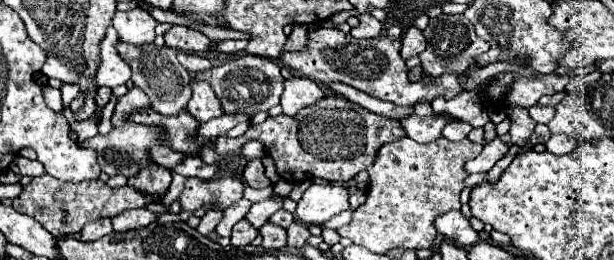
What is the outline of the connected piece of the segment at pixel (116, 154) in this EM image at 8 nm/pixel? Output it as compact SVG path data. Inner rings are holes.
M124 122L120 128L112 128L108 134L96 134L94 138L88 138L84 142L78 142L78 146L90 146L98 152L98 164L102 168L102 172L106 172L108 176L116 176L122 174L126 178L134 176L138 170L142 170L146 164L150 164L150 156L146 156L146 148L150 148L150 144L160 144L158 134L162 130L160 128L148 128L142 124L134 124L134 122Z

